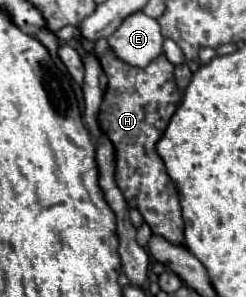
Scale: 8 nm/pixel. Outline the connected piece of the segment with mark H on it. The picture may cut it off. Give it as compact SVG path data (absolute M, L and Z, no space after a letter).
M98 40L94 52L108 76L108 90L100 106L100 128L116 148L116 182L126 196L126 202L140 210L152 232L178 244L184 228L180 198L162 158L156 152L156 142L162 138L182 98L174 84L174 66L164 58L164 54L146 68L128 66L108 50L106 40Z

